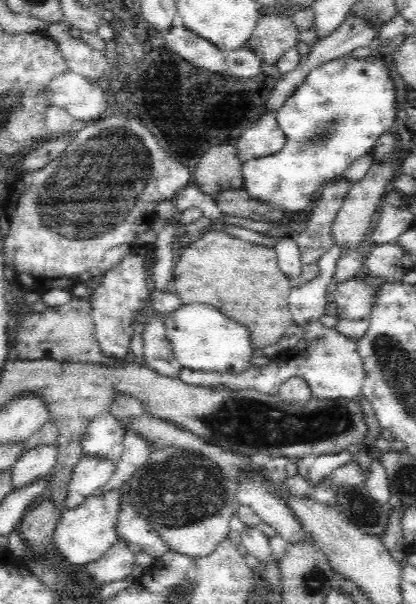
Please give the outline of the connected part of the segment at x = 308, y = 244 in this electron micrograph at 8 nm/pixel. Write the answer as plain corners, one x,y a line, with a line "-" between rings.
340,174
327,180
321,188
320,197
314,200
315,205
308,226
303,226
301,233
296,236
303,264
316,263
332,248
330,226
350,187
350,181

